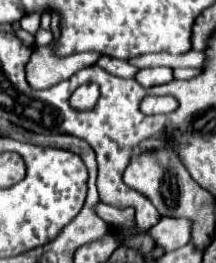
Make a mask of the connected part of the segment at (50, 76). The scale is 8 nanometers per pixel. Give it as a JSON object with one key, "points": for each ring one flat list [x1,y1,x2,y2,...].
{"points":[[52,44,40,46,32,52,26,64,26,80,30,88,44,90,44,88,50,88,52,84,68,80,74,72,78,72,80,68,92,66,96,60,98,60,96,52,82,52,82,54,58,58,52,52]]}

